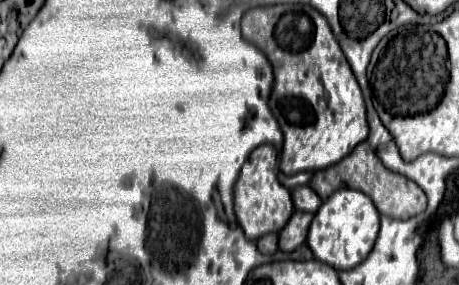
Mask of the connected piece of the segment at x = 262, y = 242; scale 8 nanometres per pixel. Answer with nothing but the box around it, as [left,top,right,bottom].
[257,233,277,255]

